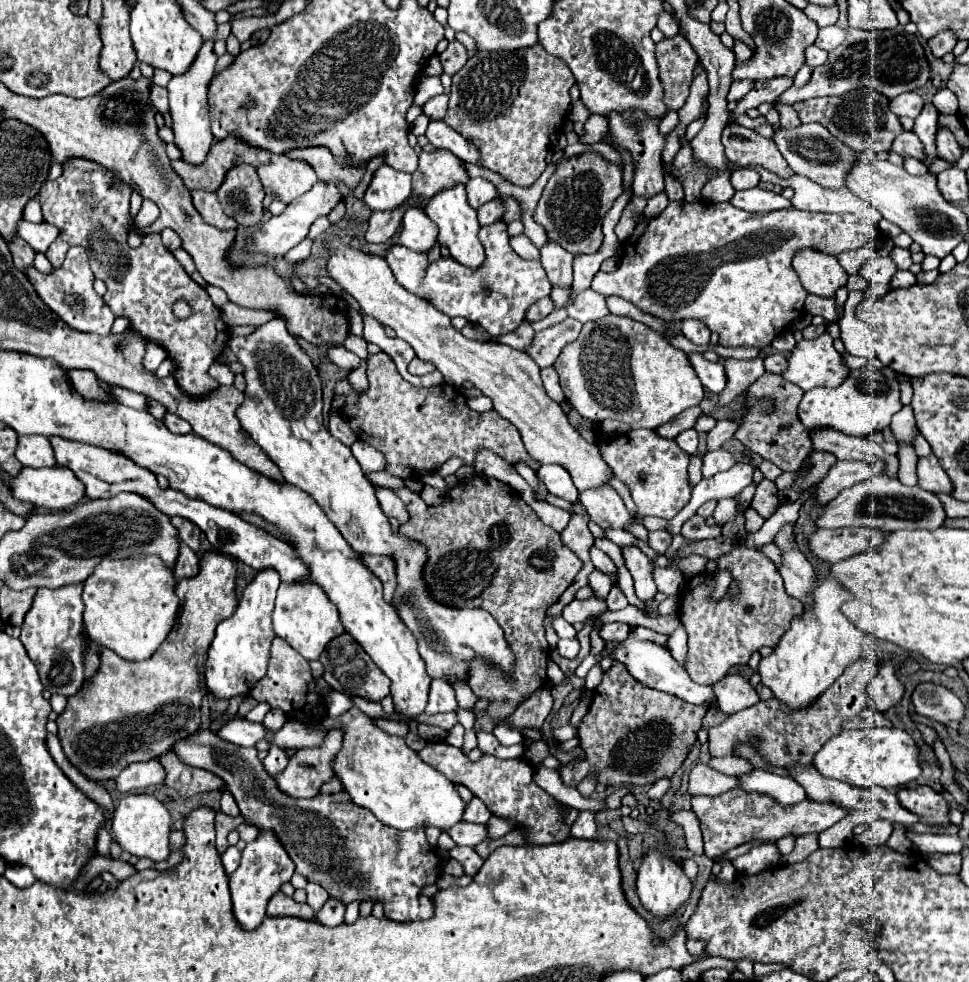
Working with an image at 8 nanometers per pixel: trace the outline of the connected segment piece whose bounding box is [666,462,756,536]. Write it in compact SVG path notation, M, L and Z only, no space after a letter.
M734 464L730 470L720 472L716 476L712 476L712 480L702 480L698 486L694 486L692 490L692 498L690 502L678 512L680 516L674 516L668 522L666 532L670 536L680 534L680 528L684 524L684 520L688 520L692 514L696 514L696 510L706 502L706 500L720 500L720 498L734 498L738 492L742 492L748 484L752 484L752 474L754 474L754 466L752 464Z

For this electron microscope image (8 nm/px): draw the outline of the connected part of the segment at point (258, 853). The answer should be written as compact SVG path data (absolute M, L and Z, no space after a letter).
M260 832L260 836L252 842L246 844L242 850L242 860L240 866L234 874L230 874L230 894L232 894L232 914L240 928L244 930L254 930L262 924L266 916L266 904L268 900L280 890L284 882L290 880L294 874L294 864L288 858L288 852L284 852L284 846L280 840L276 840L274 834L270 832Z

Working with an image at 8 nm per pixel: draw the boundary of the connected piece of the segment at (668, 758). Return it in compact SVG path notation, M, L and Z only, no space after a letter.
M614 662L608 672L604 672L602 684L594 690L592 704L588 714L580 722L580 746L586 752L586 760L582 762L568 762L556 772L562 772L562 778L568 786L578 786L586 774L598 772L598 782L610 786L646 786L654 784L660 778L672 776L688 756L688 750L696 742L696 732L702 726L702 718L708 708L692 708L684 704L680 698L656 690L644 688L644 684L636 682L630 672L620 662Z

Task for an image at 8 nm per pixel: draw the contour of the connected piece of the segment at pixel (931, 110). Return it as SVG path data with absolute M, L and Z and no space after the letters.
M926 104L924 106L924 110L916 116L916 120L914 120L914 132L918 134L918 138L922 140L922 144L924 144L924 148L926 148L926 152L930 154L926 160L924 160L924 164L926 166L930 166L934 160L936 160L936 140L934 140L934 136L936 136L936 124L938 124L938 110L934 108L934 104Z

